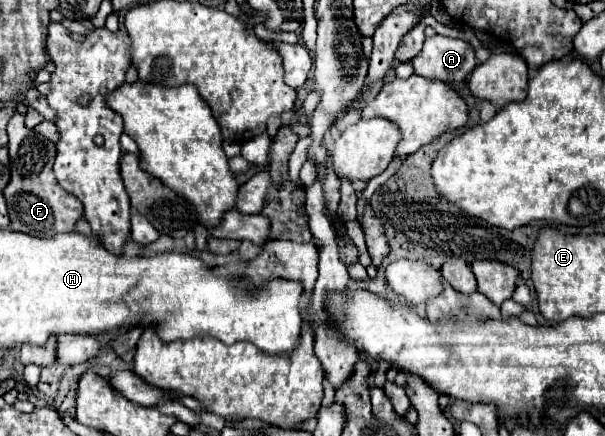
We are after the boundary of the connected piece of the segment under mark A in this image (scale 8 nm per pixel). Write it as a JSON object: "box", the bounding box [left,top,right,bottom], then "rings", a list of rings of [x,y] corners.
{"box":[410,35,476,83],"rings":[[[434,35],[426,39],[422,53],[410,61],[414,71],[426,79],[454,83],[466,79],[476,67],[474,47],[464,39]]]}

